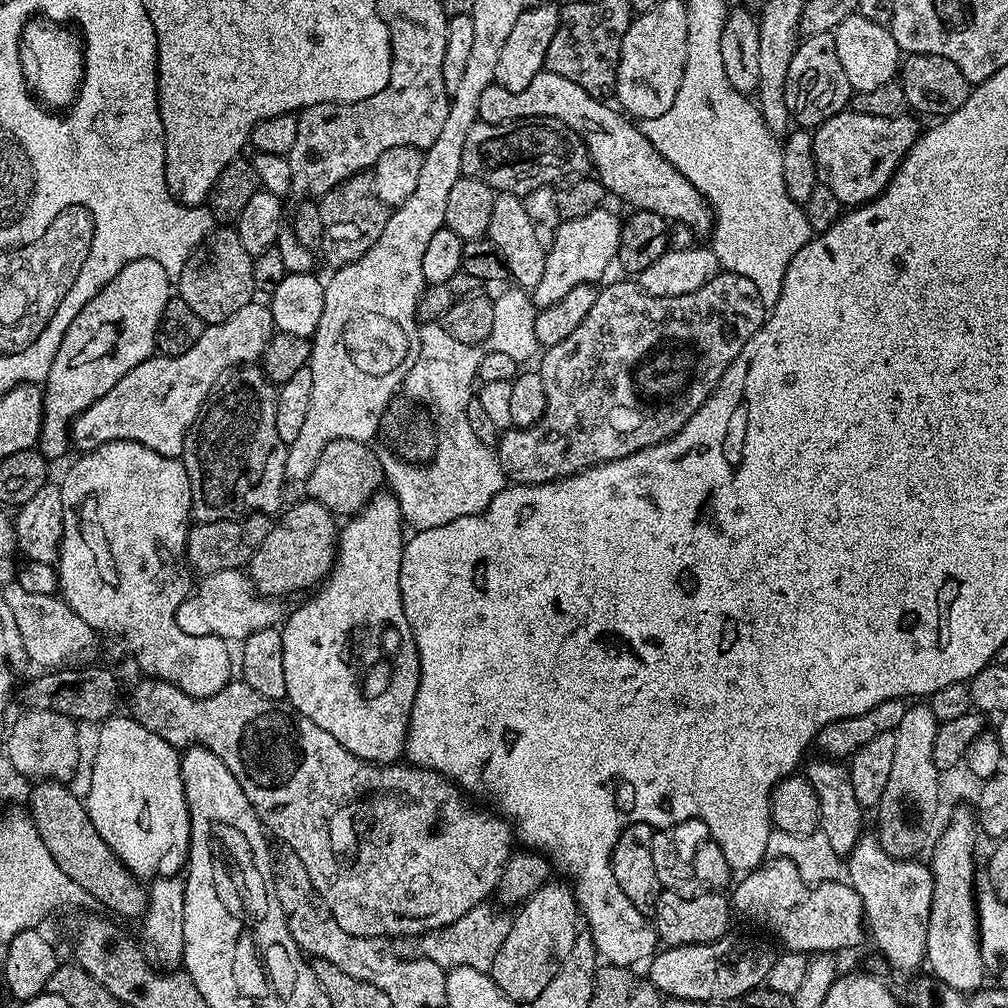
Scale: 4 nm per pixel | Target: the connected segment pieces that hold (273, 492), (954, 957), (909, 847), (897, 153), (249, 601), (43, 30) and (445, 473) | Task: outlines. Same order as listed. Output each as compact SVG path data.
M251 363L237 367L219 385L218 390L213 391L205 400L200 415L196 417L192 429L186 434L182 457L184 469L190 478L193 521L205 524L215 520L226 520L237 514L276 514L285 507L284 471L288 445L282 442L282 438L278 438L277 391L277 385L268 379L263 368Z
M966 806L957 807L942 831L932 852L932 860L928 862L932 870L934 894L927 922L925 961L941 985L969 993L983 987L986 975L977 926L974 854L978 832L973 811Z
M916 702L905 707L902 722L898 722L894 738L894 763L886 790L875 809L876 828L880 846L899 860L919 857L924 843L928 840L928 826L933 823L936 803L938 802L938 770L934 766L934 738L938 722L931 707L924 702Z
M845 110L822 122L819 128L812 132L817 181L830 186L830 190L834 190L834 198L838 198L844 206L859 206L881 196L884 187L892 181L892 175L904 161L904 155L911 150L922 131L921 125L916 125L911 118L913 119L908 114L894 118L878 118L874 114Z
M239 568L207 573L195 585L188 597L178 606L176 625L191 636L216 636L225 642L242 642L258 630L273 627L281 619L279 599L261 596L248 578L247 571Z
M34 15L23 23L22 34L18 34L17 57L22 69L22 78L26 82L26 90L32 99L42 102L43 107L48 110L56 110L60 100L65 100L68 106L75 104L80 94L80 84L84 80L84 38L78 31L75 20L68 18L60 22L56 16Z
M427 321L420 327L419 356L415 360L412 372L404 379L402 388L403 391L406 390L405 395L410 400L419 402L428 409L436 428L436 454L427 464L384 464L387 487L400 504L402 518L412 532L434 530L434 526L446 526L446 522L454 522L454 518L477 516L484 512L492 499L506 487L506 477L495 451L478 442L474 430L470 430L468 407L474 398L477 368L481 364L482 356L483 351L479 347L450 338L443 323Z

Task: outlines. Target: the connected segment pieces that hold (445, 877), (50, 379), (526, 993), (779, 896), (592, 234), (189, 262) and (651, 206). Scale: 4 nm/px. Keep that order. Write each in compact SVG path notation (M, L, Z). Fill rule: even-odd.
M140 678L140 681L132 688L132 697L129 698L128 704L132 707L130 709L132 719L142 726L146 726L148 732L158 734L158 738L173 744L177 750L184 750L187 744L199 745L199 747L207 748L211 755L216 756L225 764L230 770L230 774L234 774L238 778L238 786L242 786L246 798L250 798L250 806L254 806L260 823L273 837L276 835L281 840L279 843L283 847L290 848L298 854L302 866L306 866L306 874L310 878L314 890L330 910L334 922L338 922L338 926L342 926L342 930L346 930L346 934L385 938L393 938L392 936L419 938L425 932L433 932L442 926L450 926L454 922L458 922L458 918L462 918L462 914L474 910L474 906L485 903L489 899L488 895L491 892L493 895L499 889L506 862L514 852L514 847L512 848L514 829L511 823L495 811L479 812L478 809L471 808L464 801L466 796L460 785L453 784L447 776L443 776L440 772L429 768L409 766L404 762L393 762L381 767L375 762L360 760L354 754L350 754L350 750L346 750L346 746L342 746L342 742L338 742L338 738L334 738L334 734L326 734L326 730L322 730L322 726L314 726L314 722L310 722L310 718L306 718L291 704L284 700L262 698L262 694L258 694L258 690L254 690L240 678L233 679L225 688L218 690L218 694L210 694L209 696L191 696L165 680Z
M135 259L70 322L42 390L43 418L38 447L45 457L49 460L62 457L70 448L72 421L102 398L134 366L152 358L158 322L173 294L173 281L156 259Z
M549 882L543 884L529 900L523 901L518 911L520 913L512 916L510 934L506 934L506 942L502 942L498 958L494 958L490 975L502 994L517 1002L530 1002L546 990L550 978L554 978L562 962L566 962L578 931L578 909L567 883Z
M779 858L761 863L760 867L745 873L739 880L730 892L733 913L758 926L772 927L773 934L784 943L787 951L840 954L843 948L856 948L866 940L862 898L847 882L825 880L822 884L809 886L802 874L798 874L794 862Z
M607 207L595 208L590 214L582 214L582 218L565 220L556 232L552 244L547 245L544 257L546 271L538 286L531 289L532 303L537 309L553 308L558 298L566 298L574 286L596 284L605 279L604 271L616 260L616 251L620 241L621 217L607 212Z
M216 226L205 236L201 244L186 258L186 266L182 266L182 274L178 281L178 296L204 320L205 325L217 324L230 314L238 314L242 306L253 303L257 295L254 286L254 257L246 254L242 242L238 238L235 227Z
M547 70L539 72L526 90L506 90L506 86L495 83L486 86L482 98L478 98L478 114L486 122L497 124L531 116L558 118L566 122L570 130L584 139L591 167L594 172L596 168L595 175L611 195L613 192L618 199L632 204L628 206L633 209L657 212L669 222L690 226L697 237L707 237L714 223L711 204L671 162L658 154L644 136L643 127L633 123L623 111L613 108L601 97L582 90L578 82L570 82L570 78L562 78L562 74Z

